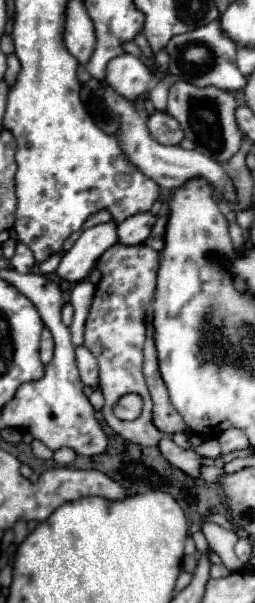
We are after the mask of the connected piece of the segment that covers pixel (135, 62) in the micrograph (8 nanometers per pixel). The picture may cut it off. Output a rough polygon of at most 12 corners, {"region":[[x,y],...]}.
{"region":[[135,54],[107,64],[107,84],[129,102],[147,92],[151,72]]}

